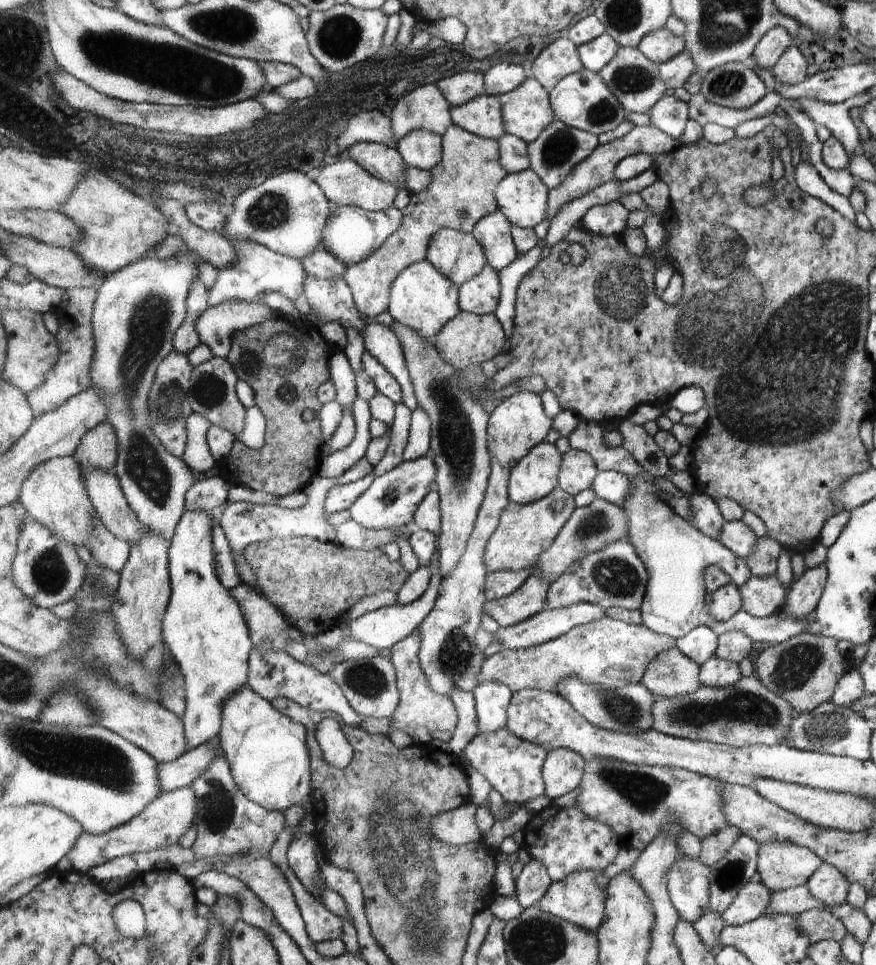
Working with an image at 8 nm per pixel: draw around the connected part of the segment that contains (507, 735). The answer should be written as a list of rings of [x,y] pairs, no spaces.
[[[509,728],[499,732],[478,734],[466,746],[465,756],[507,803],[527,807],[532,801],[546,795],[543,767],[546,764],[548,750],[546,747],[519,738]]]

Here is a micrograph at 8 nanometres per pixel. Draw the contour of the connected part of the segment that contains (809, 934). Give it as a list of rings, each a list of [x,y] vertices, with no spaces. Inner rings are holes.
[[[807,909],[795,918],[795,924],[799,930],[803,930],[803,936],[809,940],[809,944],[824,940],[833,940],[840,944],[846,930],[839,918],[835,918],[828,910]]]

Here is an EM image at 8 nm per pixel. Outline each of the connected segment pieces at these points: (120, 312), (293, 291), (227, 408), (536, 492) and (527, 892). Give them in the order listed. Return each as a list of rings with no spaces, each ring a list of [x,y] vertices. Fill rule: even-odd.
[[[191,248],[167,260],[155,256],[133,262],[131,266],[125,266],[123,270],[108,275],[98,290],[98,301],[95,302],[94,310],[93,330],[97,352],[95,362],[91,364],[91,378],[94,379],[95,388],[103,390],[103,398],[107,398],[107,410],[111,410],[111,416],[106,421],[118,431],[119,456],[113,471],[119,476],[127,500],[142,523],[157,534],[163,534],[163,538],[167,540],[175,536],[175,528],[187,511],[186,496],[197,482],[197,476],[183,458],[177,458],[167,450],[151,428],[149,392],[154,385],[158,366],[175,351],[175,334],[186,321],[187,298],[191,294],[191,286],[199,278],[199,262],[207,260],[203,260],[203,254]]]
[[[230,240],[235,246],[237,260],[233,266],[219,271],[219,278],[209,292],[209,306],[219,306],[227,300],[241,300],[241,302],[257,302],[264,304],[260,294],[279,292],[287,300],[297,302],[305,294],[305,278],[307,272],[300,260],[273,252],[263,244],[253,240]]]
[[[213,357],[209,362],[196,366],[191,374],[191,382],[193,382],[191,406],[194,412],[206,416],[212,424],[229,430],[235,436],[235,440],[239,440],[239,434],[245,432],[247,408],[238,397],[236,389],[240,379],[228,358]]]
[[[542,442],[511,470],[510,498],[519,504],[531,504],[549,496],[559,486],[563,454],[557,445]]]
[[[531,858],[521,871],[515,884],[516,899],[524,909],[528,909],[547,896],[554,882],[547,872],[547,866],[537,858]]]

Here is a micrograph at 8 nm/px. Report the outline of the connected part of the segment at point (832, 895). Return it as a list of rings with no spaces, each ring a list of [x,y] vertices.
[[[822,862],[804,885],[811,898],[831,908],[845,902],[850,884],[833,866]]]

